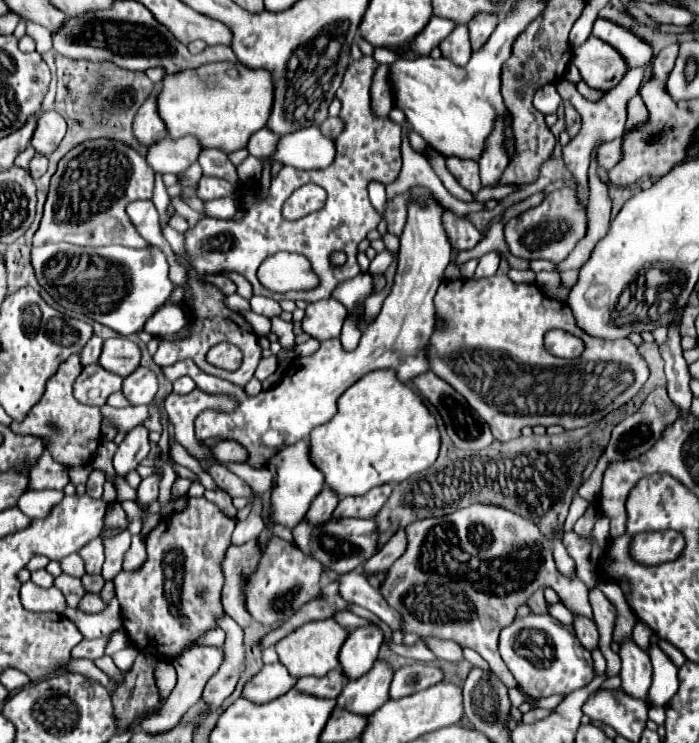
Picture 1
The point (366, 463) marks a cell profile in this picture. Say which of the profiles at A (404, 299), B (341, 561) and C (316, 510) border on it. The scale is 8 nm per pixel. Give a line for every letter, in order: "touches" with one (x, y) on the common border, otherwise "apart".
A: touches (352, 384)
B: apart
C: touches (332, 490)

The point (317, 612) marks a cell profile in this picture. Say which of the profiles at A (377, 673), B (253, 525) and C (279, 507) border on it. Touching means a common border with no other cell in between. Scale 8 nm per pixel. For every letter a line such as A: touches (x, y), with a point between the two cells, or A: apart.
A: apart
B: apart
C: apart

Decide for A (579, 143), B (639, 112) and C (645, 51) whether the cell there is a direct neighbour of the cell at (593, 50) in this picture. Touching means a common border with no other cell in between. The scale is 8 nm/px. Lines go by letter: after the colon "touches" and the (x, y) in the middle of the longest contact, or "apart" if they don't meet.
A: touches (617, 84)
B: apart
C: touches (614, 48)

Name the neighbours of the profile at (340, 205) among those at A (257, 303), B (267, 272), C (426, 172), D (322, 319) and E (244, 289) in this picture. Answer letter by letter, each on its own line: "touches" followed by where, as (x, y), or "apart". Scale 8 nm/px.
A: touches (267, 296)
B: touches (292, 289)
C: touches (401, 156)
D: touches (319, 300)
E: touches (244, 278)

